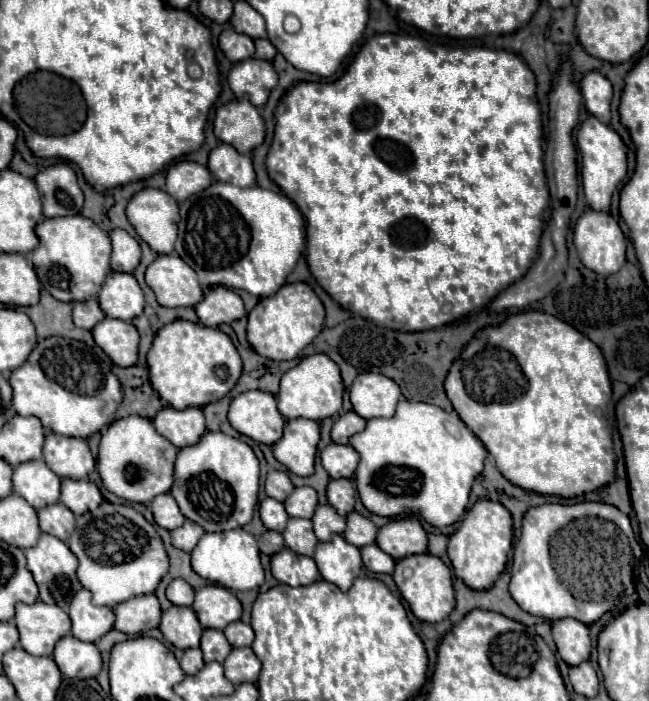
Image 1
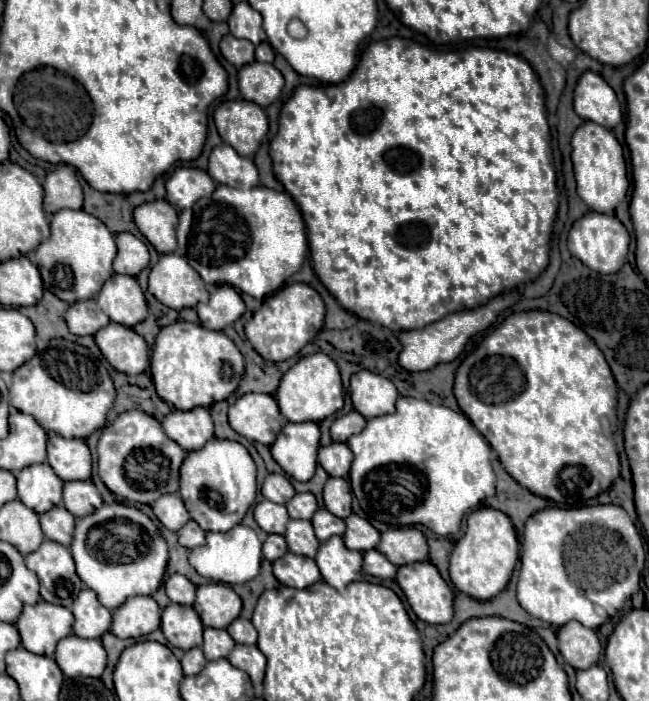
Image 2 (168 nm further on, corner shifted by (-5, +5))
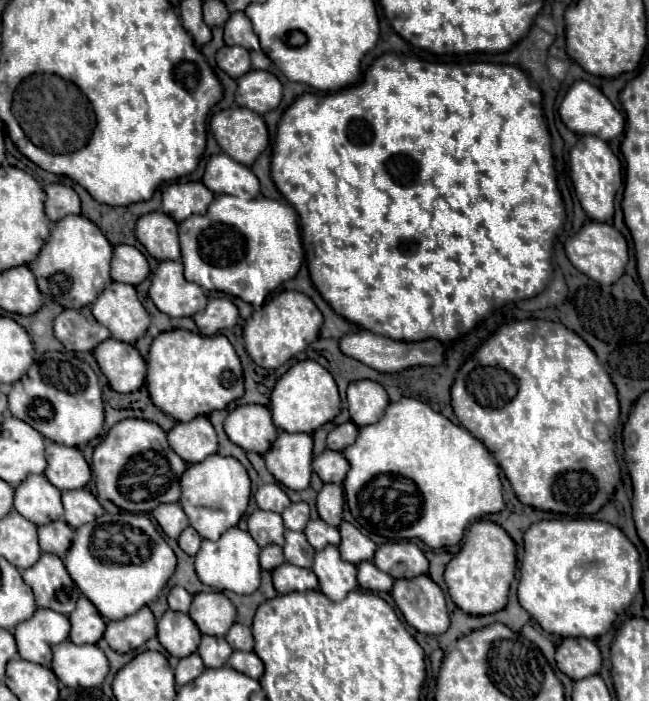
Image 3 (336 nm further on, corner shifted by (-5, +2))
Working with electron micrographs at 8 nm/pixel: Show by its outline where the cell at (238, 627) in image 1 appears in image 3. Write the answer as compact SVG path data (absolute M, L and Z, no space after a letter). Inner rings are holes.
M233 624L229 628L229 632L225 634L225 640L229 640L229 646L233 650L243 650L243 652L251 652L253 650L253 634L249 626L243 624Z

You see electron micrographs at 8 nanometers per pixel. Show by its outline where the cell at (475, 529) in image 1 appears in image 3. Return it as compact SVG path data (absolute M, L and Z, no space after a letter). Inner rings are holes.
M479 520L467 534L461 550L445 568L445 584L453 604L471 616L485 616L505 608L509 598L509 588L515 578L515 542L511 536L493 522Z

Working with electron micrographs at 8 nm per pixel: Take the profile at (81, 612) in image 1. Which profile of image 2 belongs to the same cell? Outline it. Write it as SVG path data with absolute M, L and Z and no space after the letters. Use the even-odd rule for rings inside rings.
M83 589L79 593L71 611L75 615L73 631L77 637L97 639L111 627L111 619L113 619L111 611L101 605L101 601L97 599L97 593L91 589Z

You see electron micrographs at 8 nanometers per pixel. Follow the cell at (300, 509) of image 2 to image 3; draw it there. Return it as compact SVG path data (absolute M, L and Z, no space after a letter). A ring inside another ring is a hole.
M295 502L289 508L285 508L283 516L283 524L287 530L303 530L307 520L309 520L309 506L305 502Z

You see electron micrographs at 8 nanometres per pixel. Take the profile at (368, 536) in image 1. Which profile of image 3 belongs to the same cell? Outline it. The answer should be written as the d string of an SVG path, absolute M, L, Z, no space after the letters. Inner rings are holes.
M341 522L339 532L341 532L339 552L341 552L341 558L345 562L359 564L359 562L365 562L365 560L373 560L377 546L361 530L357 530L349 522Z

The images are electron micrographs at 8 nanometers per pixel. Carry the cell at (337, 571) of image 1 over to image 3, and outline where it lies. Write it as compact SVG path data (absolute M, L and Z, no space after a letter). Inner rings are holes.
M329 546L317 556L317 580L321 592L333 600L339 602L343 600L351 590L357 590L357 568L353 564L345 564L341 560L337 546Z

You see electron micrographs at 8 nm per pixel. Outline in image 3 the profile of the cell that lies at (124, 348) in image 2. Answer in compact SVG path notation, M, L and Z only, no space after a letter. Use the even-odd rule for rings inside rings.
M109 338L105 344L99 344L93 354L115 392L129 394L143 386L147 364L135 346Z

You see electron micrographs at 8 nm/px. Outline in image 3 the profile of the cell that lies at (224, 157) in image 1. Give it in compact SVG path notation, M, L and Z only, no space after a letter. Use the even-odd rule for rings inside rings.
M215 154L207 162L203 184L213 194L231 194L239 198L259 196L257 176L243 164L237 164L225 154Z

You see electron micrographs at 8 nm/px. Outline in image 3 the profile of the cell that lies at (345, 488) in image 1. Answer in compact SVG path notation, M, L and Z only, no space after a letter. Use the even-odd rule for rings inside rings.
M325 484L317 494L317 512L319 518L329 526L339 526L343 520L343 488L339 484Z

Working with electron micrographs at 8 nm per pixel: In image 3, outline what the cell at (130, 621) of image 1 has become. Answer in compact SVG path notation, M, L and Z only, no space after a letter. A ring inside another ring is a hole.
M141 608L141 612L135 612L133 616L127 616L125 620L119 622L107 622L103 634L107 644L119 654L137 650L153 636L155 636L155 616L149 608Z

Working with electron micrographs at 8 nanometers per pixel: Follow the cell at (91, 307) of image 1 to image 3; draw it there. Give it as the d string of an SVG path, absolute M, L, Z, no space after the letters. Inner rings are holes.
M89 308L63 310L55 318L55 338L73 352L91 352L109 338L109 330L93 318Z

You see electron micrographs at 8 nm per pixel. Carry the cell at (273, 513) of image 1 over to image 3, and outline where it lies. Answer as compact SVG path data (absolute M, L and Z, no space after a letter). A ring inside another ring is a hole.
M255 510L249 520L249 534L253 536L253 540L263 548L267 544L279 544L283 546L285 538L285 526L281 520L281 514L275 512L265 512L265 510Z

